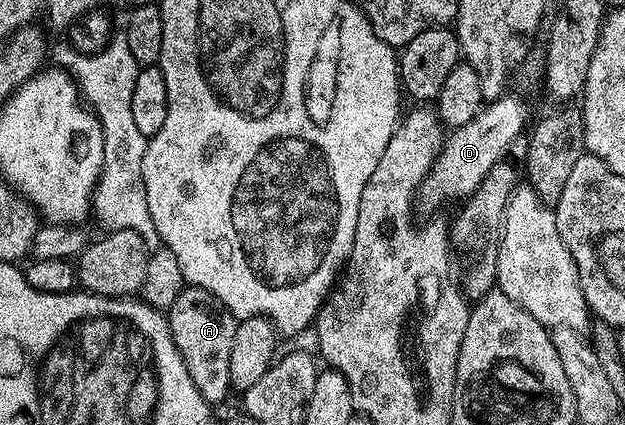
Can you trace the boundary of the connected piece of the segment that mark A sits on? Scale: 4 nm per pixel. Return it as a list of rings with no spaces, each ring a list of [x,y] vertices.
[[[188,286],[167,309],[167,319],[175,347],[202,398],[212,406],[223,403],[232,391],[229,359],[238,321],[212,293]]]

